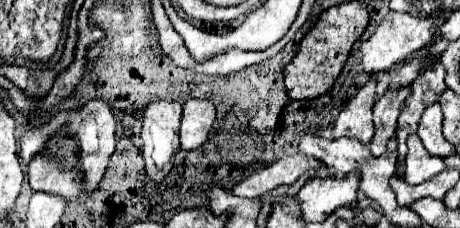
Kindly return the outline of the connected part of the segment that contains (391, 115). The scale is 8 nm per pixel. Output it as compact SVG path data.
M399 88L397 92L387 92L381 96L375 106L373 106L373 124L375 124L375 134L369 144L369 150L373 156L381 156L387 152L387 142L395 136L395 126L397 126L397 116L401 112L403 100L411 94L411 90Z

